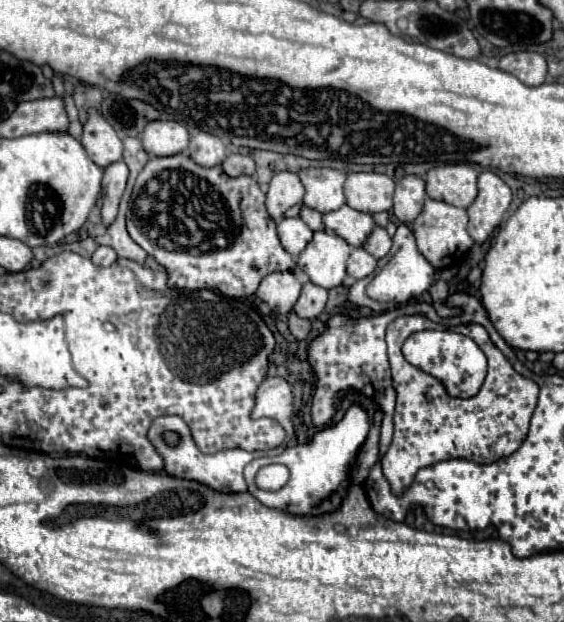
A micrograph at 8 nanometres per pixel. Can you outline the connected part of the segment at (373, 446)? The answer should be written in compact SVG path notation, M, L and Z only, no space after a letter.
M375 405L373 427L371 427L369 437L361 449L361 455L359 455L359 465L355 471L355 483L363 483L369 477L371 467L379 461L379 425L381 425L381 419L383 419L383 411L379 405Z

